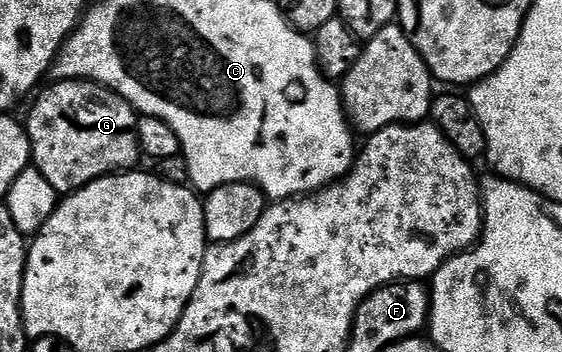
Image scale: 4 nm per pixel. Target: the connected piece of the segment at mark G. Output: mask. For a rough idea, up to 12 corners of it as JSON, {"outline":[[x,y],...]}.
{"outline":[[59,80],[25,118],[60,196],[131,172],[140,115],[97,82]]}

